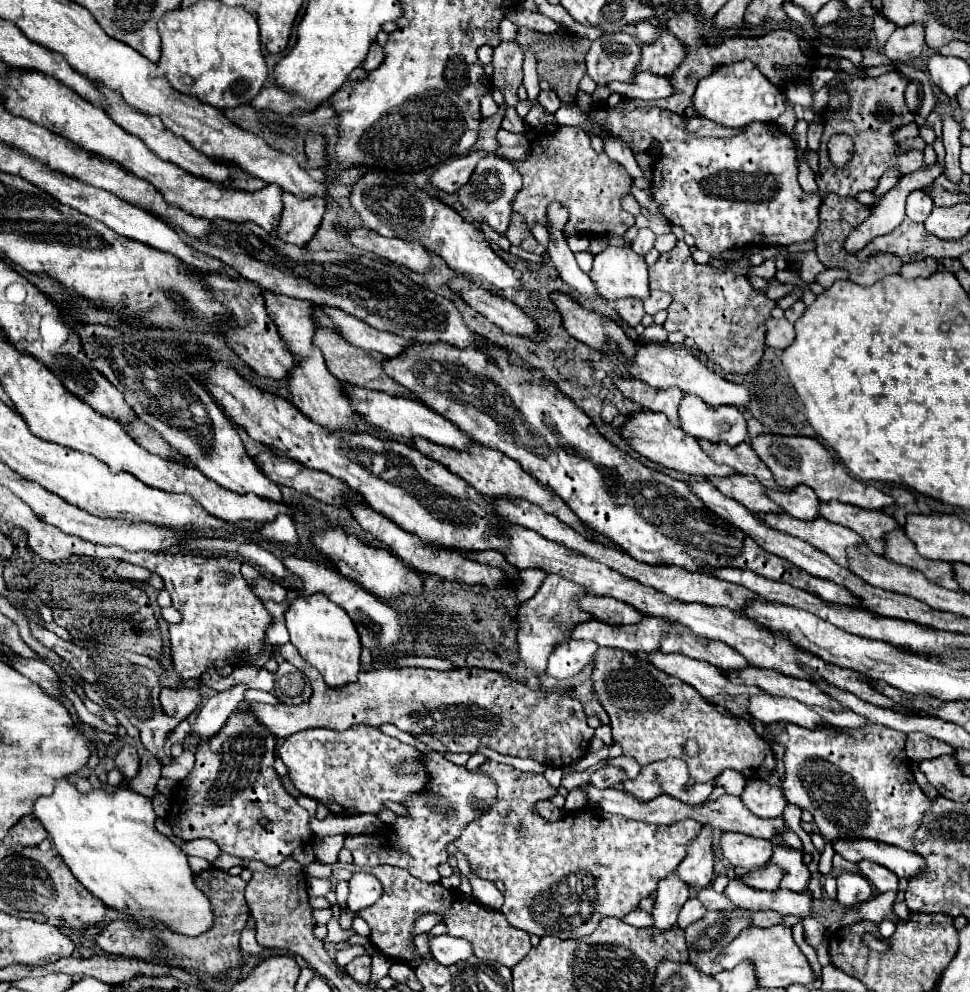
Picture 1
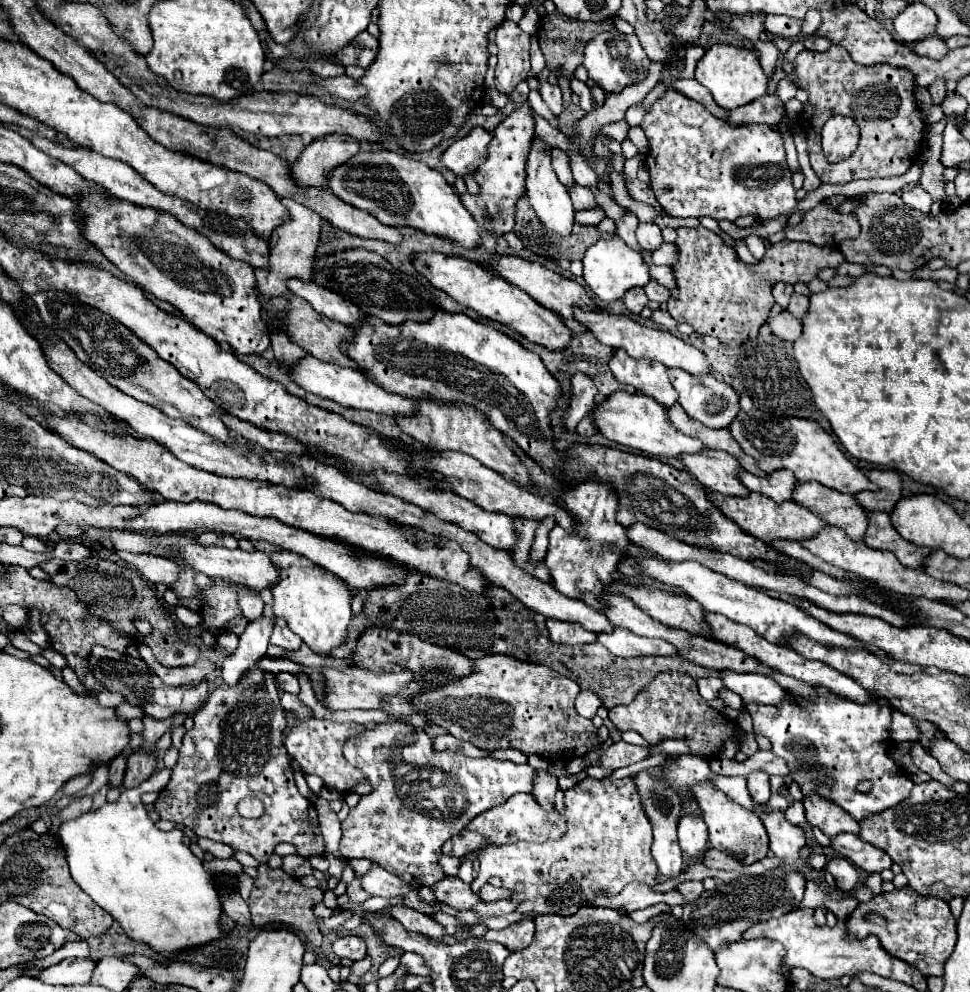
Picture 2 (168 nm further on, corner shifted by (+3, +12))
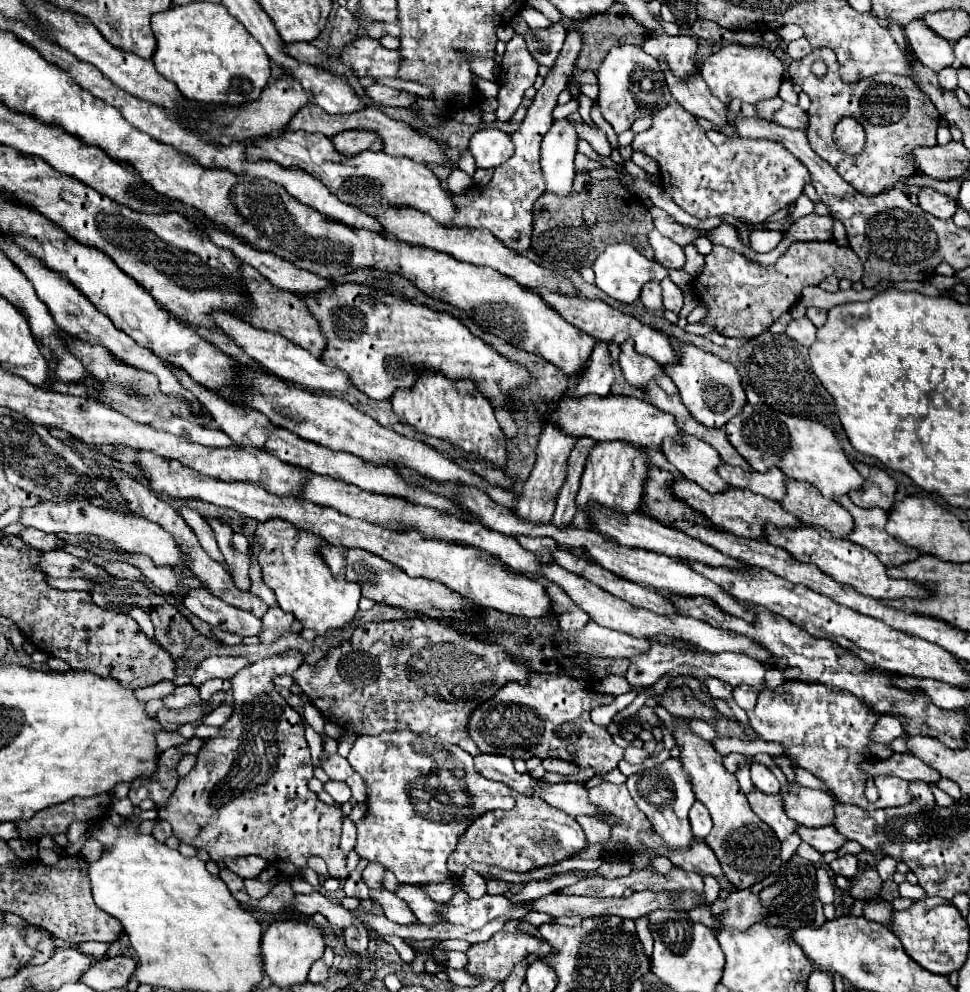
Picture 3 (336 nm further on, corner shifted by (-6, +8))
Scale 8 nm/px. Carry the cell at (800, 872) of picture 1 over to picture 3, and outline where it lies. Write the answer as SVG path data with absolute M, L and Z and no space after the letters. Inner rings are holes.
M746 757L746 765L736 773L738 777L738 783L744 791L744 795L748 797L748 803L752 807L752 811L764 821L768 823L776 837L780 841L784 841L790 833L794 833L796 829L796 821L792 821L786 813L784 813L784 807L782 807L782 799L780 795L764 795L762 791L758 791L752 781L750 781L750 761L752 757Z

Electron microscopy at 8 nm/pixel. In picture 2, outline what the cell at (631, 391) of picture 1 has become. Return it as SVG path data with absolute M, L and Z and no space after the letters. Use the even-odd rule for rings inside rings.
M623 349L615 351L609 367L619 383L633 385L639 393L657 399L661 405L671 407L677 401L677 391L673 389L667 367L651 359L631 359Z

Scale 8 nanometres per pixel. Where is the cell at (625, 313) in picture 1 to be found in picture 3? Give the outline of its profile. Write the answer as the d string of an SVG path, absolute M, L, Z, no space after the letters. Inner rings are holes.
M660 281L646 283L646 285L642 287L640 301L642 301L650 311L660 311L660 309L662 309L662 289L660 289Z

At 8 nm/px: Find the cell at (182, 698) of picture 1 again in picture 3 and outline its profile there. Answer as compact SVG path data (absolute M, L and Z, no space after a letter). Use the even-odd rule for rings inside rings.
M208 657L200 663L192 677L192 685L200 687L208 679L232 679L236 671L248 667L250 661L246 657Z

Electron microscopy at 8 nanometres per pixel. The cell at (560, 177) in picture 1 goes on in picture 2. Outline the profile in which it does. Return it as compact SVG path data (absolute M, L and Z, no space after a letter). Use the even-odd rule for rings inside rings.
M573 183L569 187L569 195L571 195L571 201L573 201L573 207L575 211L583 211L583 209L595 209L597 207L597 201L595 201L595 195L589 187L583 187L583 185L577 185Z

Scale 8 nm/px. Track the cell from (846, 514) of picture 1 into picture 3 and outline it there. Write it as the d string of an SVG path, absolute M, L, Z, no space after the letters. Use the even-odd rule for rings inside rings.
M786 479L786 495L780 505L804 525L824 527L828 533L836 535L836 539L844 539L854 527L852 517L844 507L826 499L814 485L804 481Z

